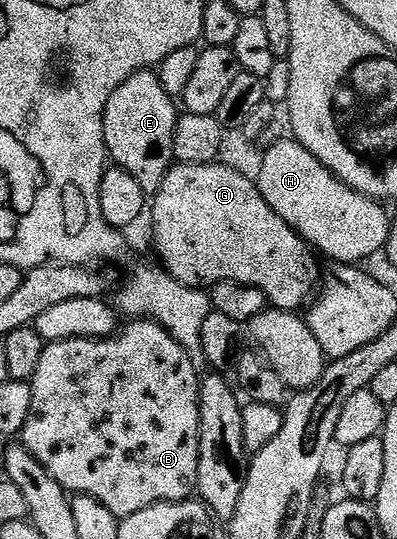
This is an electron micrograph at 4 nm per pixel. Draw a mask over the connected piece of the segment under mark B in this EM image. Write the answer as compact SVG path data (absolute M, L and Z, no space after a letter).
M131 320L110 338L74 338L64 342L49 342L43 347L41 364L37 364L37 372L31 377L33 404L29 408L29 420L25 420L25 428L21 435L21 444L46 468L49 476L61 484L68 495L84 494L93 496L113 516L120 520L133 516L145 508L158 502L185 502L196 493L197 464L199 463L199 387L200 371L189 360L189 352L181 348L177 340L165 328L156 322Z

